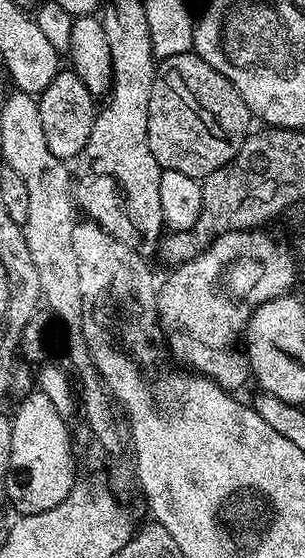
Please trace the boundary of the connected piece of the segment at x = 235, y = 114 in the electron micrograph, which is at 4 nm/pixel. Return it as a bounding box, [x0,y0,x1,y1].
[148,51,254,179]

